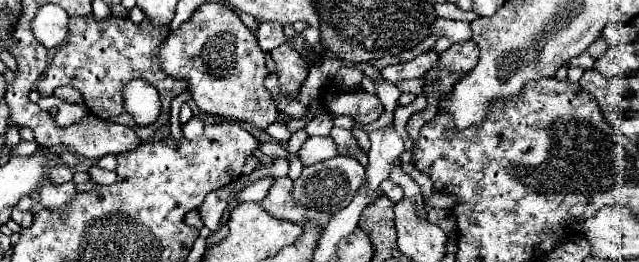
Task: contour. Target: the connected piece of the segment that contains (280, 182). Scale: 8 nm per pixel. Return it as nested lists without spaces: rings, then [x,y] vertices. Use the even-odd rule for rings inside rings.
[[[289,176],[277,178],[273,182],[273,186],[269,188],[267,196],[259,202],[259,206],[265,212],[269,212],[271,216],[295,222],[299,226],[303,226],[307,218],[309,220],[317,220],[321,226],[327,226],[327,222],[331,218],[329,214],[305,210],[305,206],[301,202],[293,202],[293,180]]]

